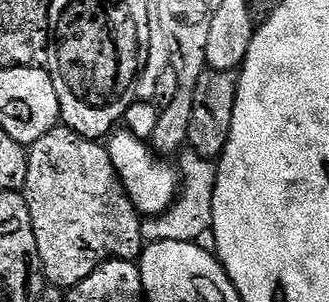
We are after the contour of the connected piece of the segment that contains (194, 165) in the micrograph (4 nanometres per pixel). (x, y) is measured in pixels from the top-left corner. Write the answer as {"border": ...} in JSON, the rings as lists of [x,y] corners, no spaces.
{"border":[[[183,152],[177,158],[177,173],[181,179],[179,193],[175,203],[164,214],[148,217],[143,222],[143,241],[164,242],[199,242],[203,233],[211,230],[213,220],[213,192],[217,184],[217,166],[210,158],[202,158],[190,152]]]}

